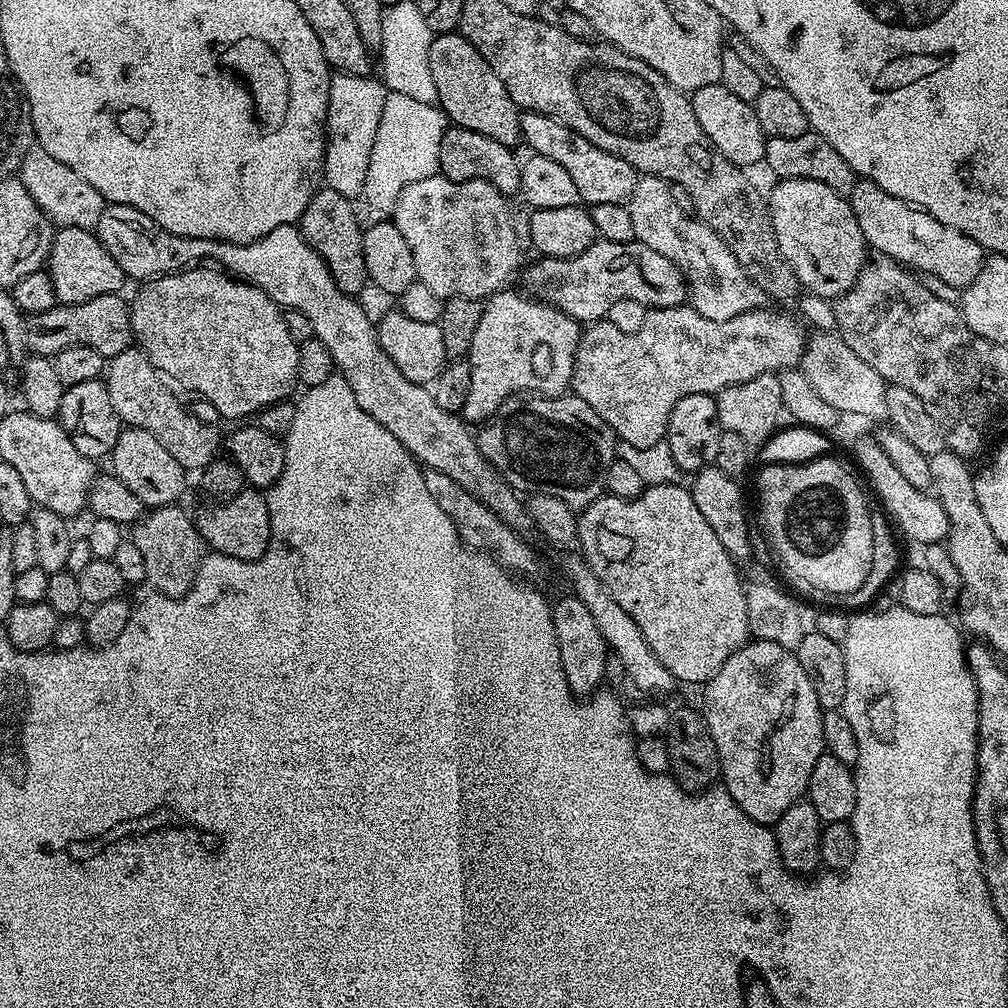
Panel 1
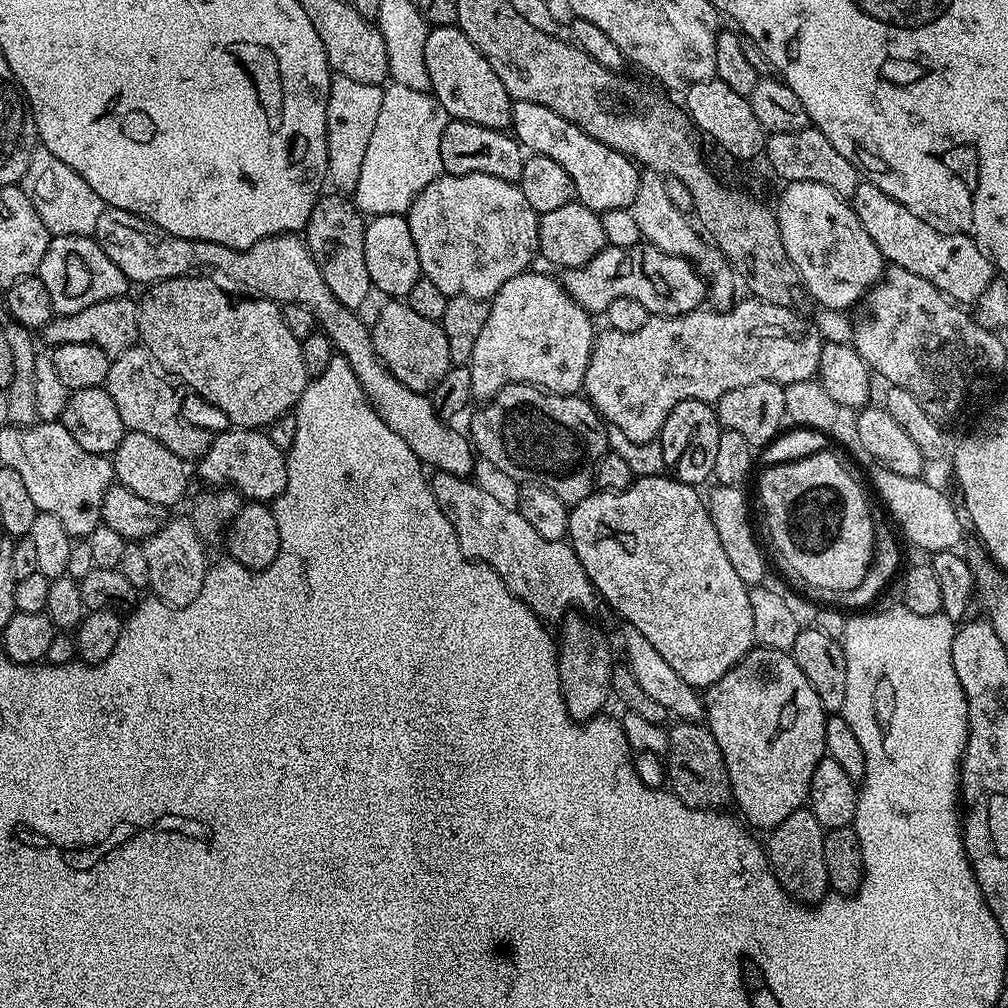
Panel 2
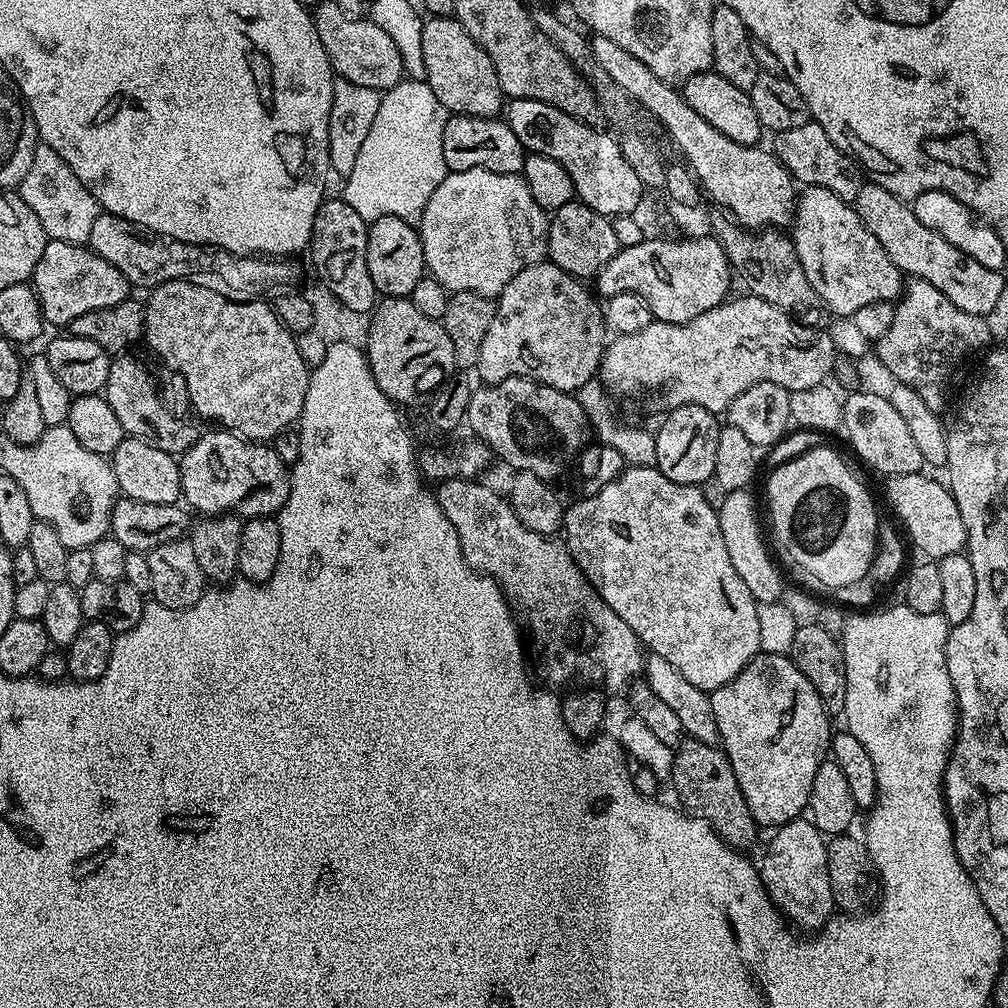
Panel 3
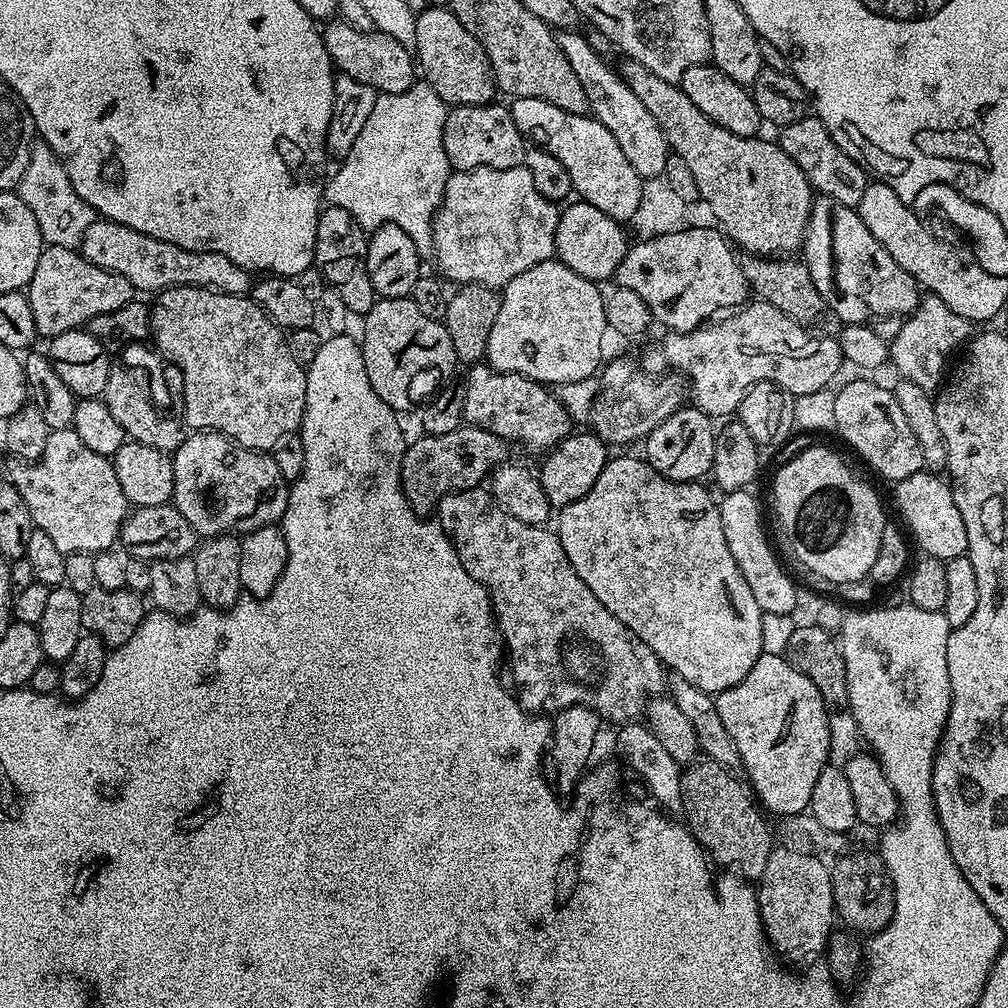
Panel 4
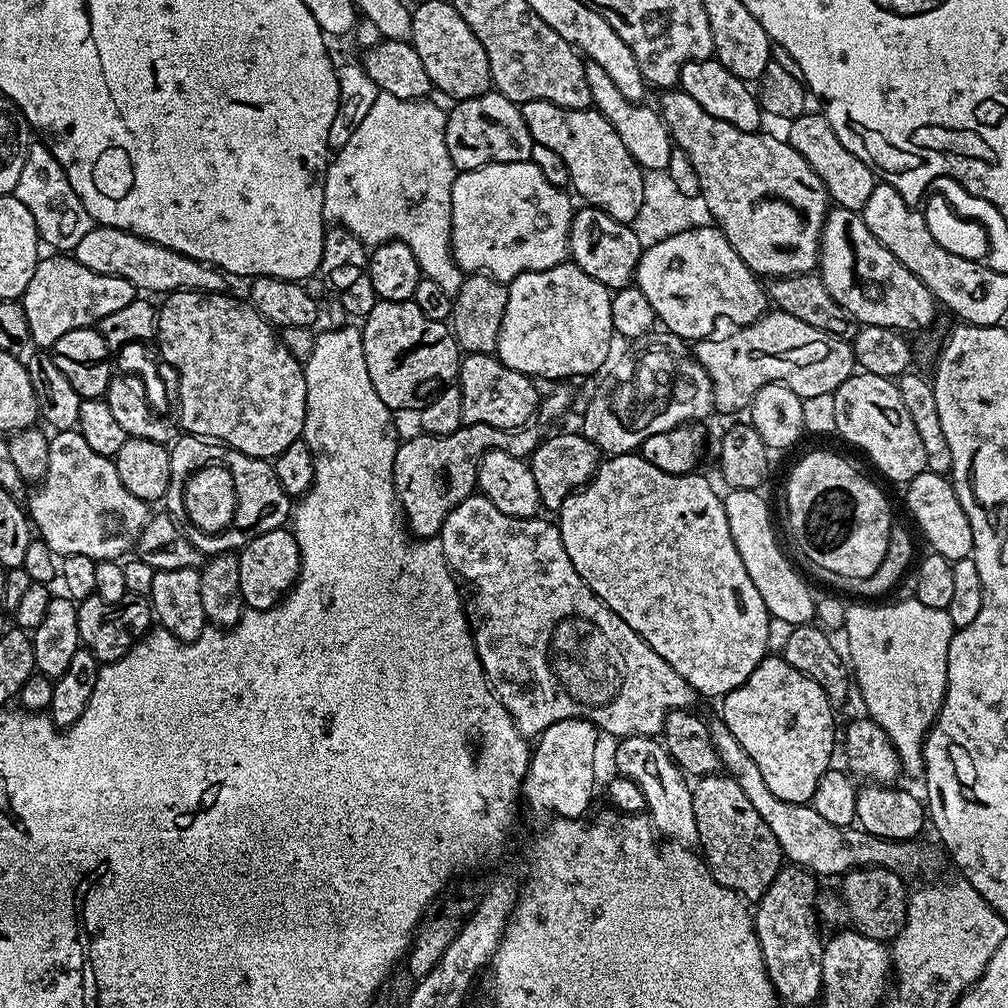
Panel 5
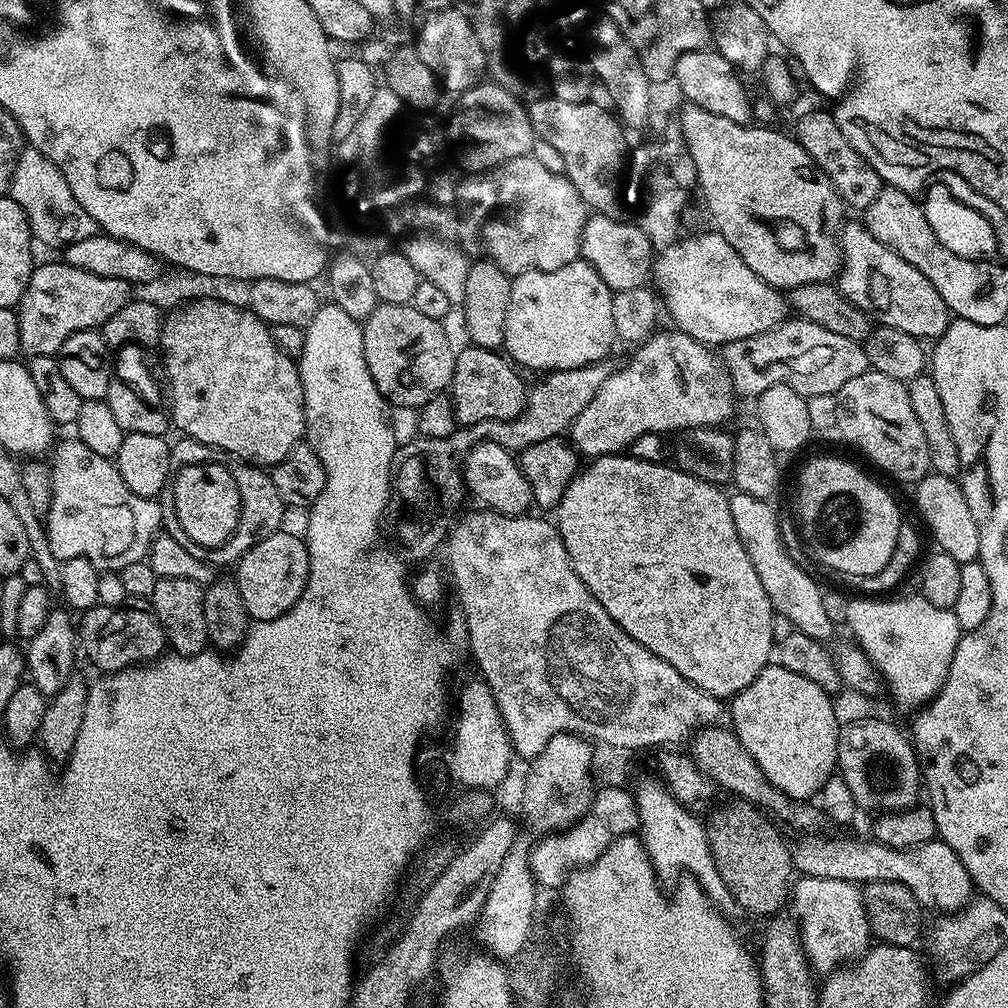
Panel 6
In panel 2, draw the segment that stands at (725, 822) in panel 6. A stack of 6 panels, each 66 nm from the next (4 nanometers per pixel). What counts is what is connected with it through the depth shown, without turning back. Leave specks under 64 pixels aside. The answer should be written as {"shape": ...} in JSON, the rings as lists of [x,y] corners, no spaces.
{"shape":[[[682,720],[673,725],[673,728],[667,729],[666,767],[670,791],[691,808],[723,809],[724,803],[732,800],[732,787],[726,774],[722,750],[718,750],[718,742],[714,742],[714,734],[707,723],[695,720]]]}

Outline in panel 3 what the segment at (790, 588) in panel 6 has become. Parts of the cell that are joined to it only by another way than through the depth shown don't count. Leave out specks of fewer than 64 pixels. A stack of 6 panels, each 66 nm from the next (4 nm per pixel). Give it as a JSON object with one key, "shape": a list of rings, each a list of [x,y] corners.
{"shape":[[[741,490],[727,493],[724,501],[718,504],[722,538],[726,542],[726,550],[730,554],[730,562],[734,570],[738,570],[738,578],[746,582],[746,590],[756,600],[757,605],[774,603],[781,599],[780,572],[760,537],[760,520],[756,517],[756,500],[751,496],[751,491]]]}

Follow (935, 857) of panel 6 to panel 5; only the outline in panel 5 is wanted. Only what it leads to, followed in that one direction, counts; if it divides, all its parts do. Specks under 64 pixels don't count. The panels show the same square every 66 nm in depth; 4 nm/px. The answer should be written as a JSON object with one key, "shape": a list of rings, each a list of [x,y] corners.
{"shape":[[[722,718],[715,719],[708,720],[708,729],[721,765],[727,775],[736,780],[738,786],[742,786],[742,791],[746,794],[746,798],[750,798],[754,810],[758,810],[762,822],[766,822],[766,826],[770,826],[771,832],[774,833],[774,838],[778,838],[780,849],[784,851],[785,861],[800,869],[807,869],[820,878],[823,876],[840,878],[845,872],[853,872],[855,868],[885,868],[891,872],[909,874],[908,872],[918,871],[927,862],[928,852],[920,842],[878,838],[859,826],[851,828],[830,826],[830,822],[826,822],[826,818],[822,818],[822,814],[818,814],[818,810],[814,810],[808,804],[787,804],[774,798],[766,782],[762,782],[758,766],[754,766],[754,758],[750,758],[750,754],[742,750],[738,738],[730,734],[730,726],[726,726]]]}

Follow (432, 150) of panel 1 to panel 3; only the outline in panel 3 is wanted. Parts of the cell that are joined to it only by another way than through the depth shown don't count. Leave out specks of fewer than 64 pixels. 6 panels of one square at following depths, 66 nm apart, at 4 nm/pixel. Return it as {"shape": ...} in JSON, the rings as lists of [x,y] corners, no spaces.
{"shape":[[[406,78],[388,89],[381,95],[378,113],[357,161],[345,177],[342,198],[369,222],[380,217],[417,221],[430,195],[448,173],[442,155],[442,134],[449,115],[427,81]]]}

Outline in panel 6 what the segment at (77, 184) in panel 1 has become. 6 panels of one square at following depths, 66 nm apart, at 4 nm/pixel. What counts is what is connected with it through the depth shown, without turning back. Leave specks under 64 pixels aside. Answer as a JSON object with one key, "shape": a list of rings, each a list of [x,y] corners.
{"shape":[[[25,146],[20,151],[12,175],[10,195],[14,202],[18,202],[18,206],[22,206],[32,228],[32,235],[39,243],[41,240],[44,244],[67,246],[74,242],[82,242],[82,238],[97,235],[98,225],[94,218],[90,218],[90,214],[86,214],[86,210],[82,210],[82,202],[74,198],[74,190],[70,190],[62,170],[58,170],[58,166],[54,166],[54,162],[46,158],[46,154],[34,147]]]}

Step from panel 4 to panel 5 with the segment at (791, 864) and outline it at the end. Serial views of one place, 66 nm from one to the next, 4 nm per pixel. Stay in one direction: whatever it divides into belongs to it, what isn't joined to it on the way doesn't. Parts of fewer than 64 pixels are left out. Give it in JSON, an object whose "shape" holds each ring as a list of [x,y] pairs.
{"shape":[[[795,866],[783,867],[760,897],[753,924],[762,948],[767,976],[777,996],[788,1007],[808,1006],[821,995],[821,954],[823,937],[818,932],[817,877]]]}

